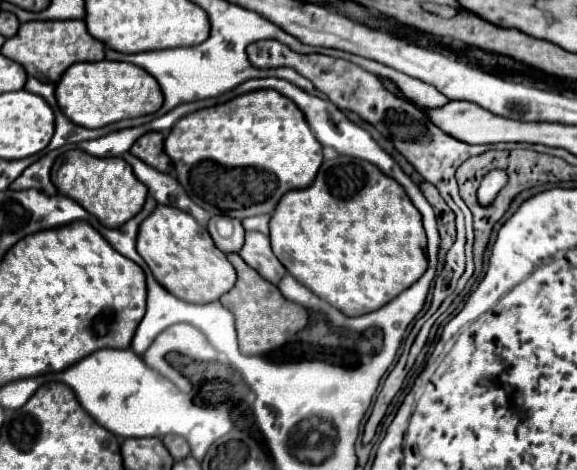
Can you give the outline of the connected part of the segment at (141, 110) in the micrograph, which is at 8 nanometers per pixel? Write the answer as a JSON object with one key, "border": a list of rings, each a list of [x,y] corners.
{"border":[[[99,61],[99,63],[75,63],[57,83],[55,89],[57,103],[63,113],[77,125],[87,129],[105,127],[109,123],[151,115],[157,113],[163,105],[163,93],[159,83],[149,75],[143,73],[133,63],[117,63],[117,61]]]}

